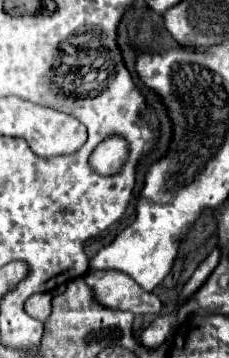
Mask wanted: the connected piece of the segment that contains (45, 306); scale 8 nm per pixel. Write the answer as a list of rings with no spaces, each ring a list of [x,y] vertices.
[[[41,292],[33,294],[24,302],[24,310],[28,312],[28,316],[37,318],[42,323],[45,323],[51,313],[52,294],[50,292]]]

